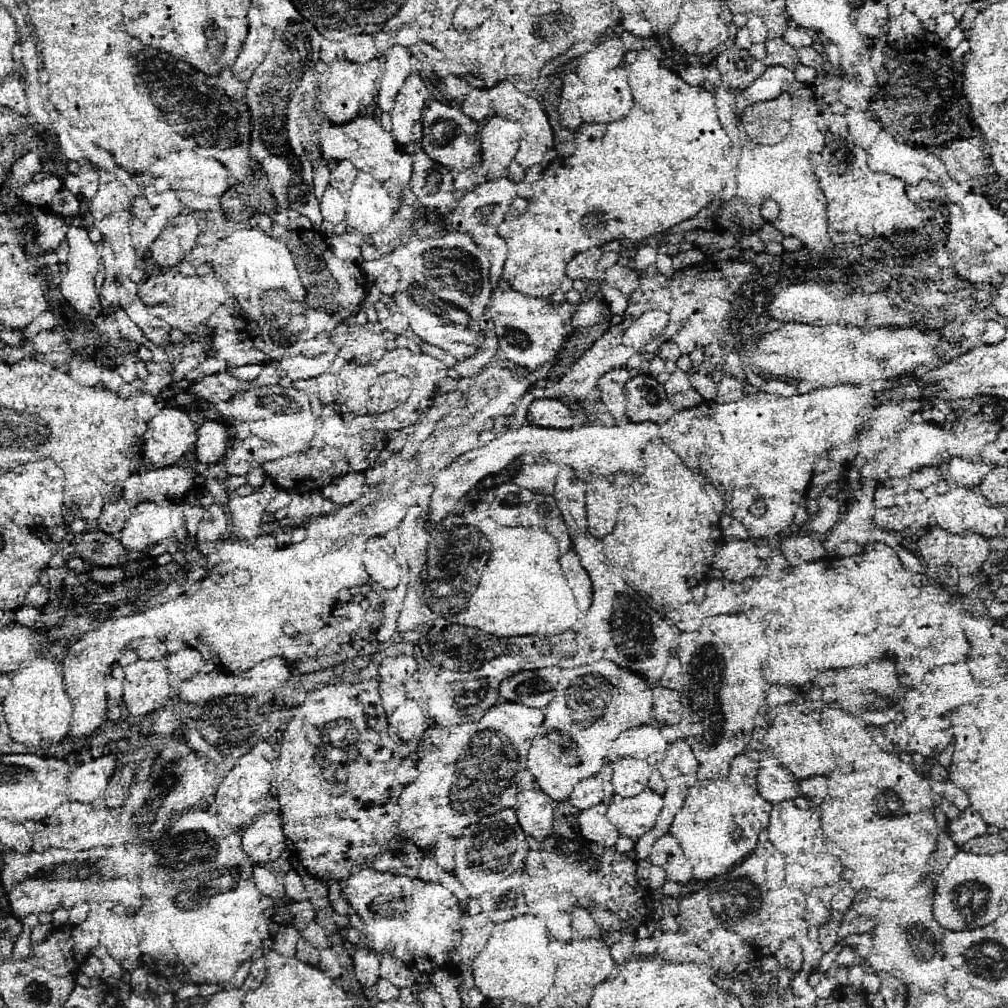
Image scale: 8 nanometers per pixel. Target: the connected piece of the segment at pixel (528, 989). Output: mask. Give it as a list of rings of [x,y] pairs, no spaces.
[[[516,915],[510,921],[492,925],[490,935],[472,963],[476,989],[484,997],[504,997],[518,1007],[536,1007],[554,987],[554,963],[550,957],[546,923],[538,915]]]

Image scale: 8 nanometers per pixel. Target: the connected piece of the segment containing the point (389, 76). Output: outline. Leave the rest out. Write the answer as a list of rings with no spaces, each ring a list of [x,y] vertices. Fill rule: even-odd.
[[[396,43],[388,51],[386,65],[384,65],[384,71],[382,71],[380,89],[378,89],[378,97],[376,97],[376,105],[382,111],[390,111],[398,87],[402,85],[406,75],[410,75],[410,67],[412,67],[412,57],[410,57],[408,49]]]

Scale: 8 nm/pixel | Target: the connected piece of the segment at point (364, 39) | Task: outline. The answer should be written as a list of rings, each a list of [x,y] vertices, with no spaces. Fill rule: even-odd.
[[[350,35],[340,45],[342,51],[346,53],[346,59],[352,63],[366,63],[372,61],[376,55],[374,41],[370,35]]]

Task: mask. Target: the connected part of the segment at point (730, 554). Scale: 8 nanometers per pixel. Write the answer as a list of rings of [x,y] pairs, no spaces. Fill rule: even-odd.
[[[732,539],[718,549],[714,563],[720,571],[724,571],[726,579],[744,583],[760,565],[756,543],[752,539]]]

